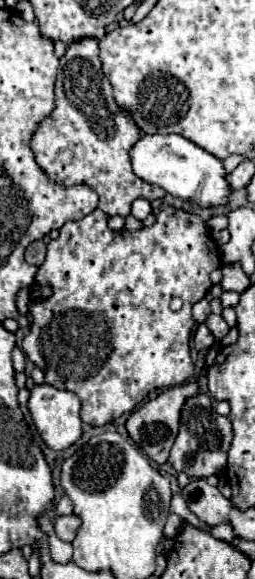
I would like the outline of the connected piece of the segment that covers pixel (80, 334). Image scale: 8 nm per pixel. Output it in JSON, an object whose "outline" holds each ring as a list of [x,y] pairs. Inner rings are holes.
{"outline":[[[168,206],[168,208],[162,208],[158,212],[156,222],[150,228],[140,228],[134,232],[130,232],[130,230],[114,232],[106,226],[106,220],[108,220],[108,216],[102,210],[94,210],[80,220],[66,222],[60,228],[60,238],[52,240],[48,244],[46,260],[42,262],[42,266],[36,274],[36,284],[50,284],[54,288],[54,294],[44,302],[30,302],[28,304],[34,320],[32,320],[30,332],[26,334],[26,338],[22,342],[22,350],[28,356],[28,360],[32,360],[34,366],[38,366],[44,372],[46,384],[50,384],[58,390],[70,390],[80,398],[80,402],[82,402],[80,418],[84,424],[90,424],[90,426],[104,426],[104,424],[112,422],[114,418],[120,418],[122,414],[132,412],[150,394],[160,392],[160,390],[170,388],[170,386],[176,386],[176,384],[182,384],[194,374],[194,364],[190,358],[190,332],[194,328],[192,306],[196,302],[200,302],[206,296],[206,292],[212,288],[210,274],[220,266],[220,250],[218,250],[216,242],[212,240],[208,226],[196,214],[188,214],[184,210],[176,210],[176,208]]]}

